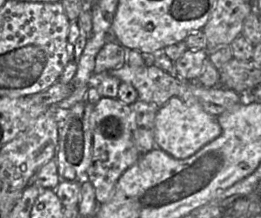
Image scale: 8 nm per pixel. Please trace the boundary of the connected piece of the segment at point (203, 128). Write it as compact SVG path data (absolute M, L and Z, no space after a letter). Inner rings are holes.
M172 97L161 106L155 117L154 137L156 147L176 159L186 159L222 132L217 116L208 113L199 103L188 103Z

